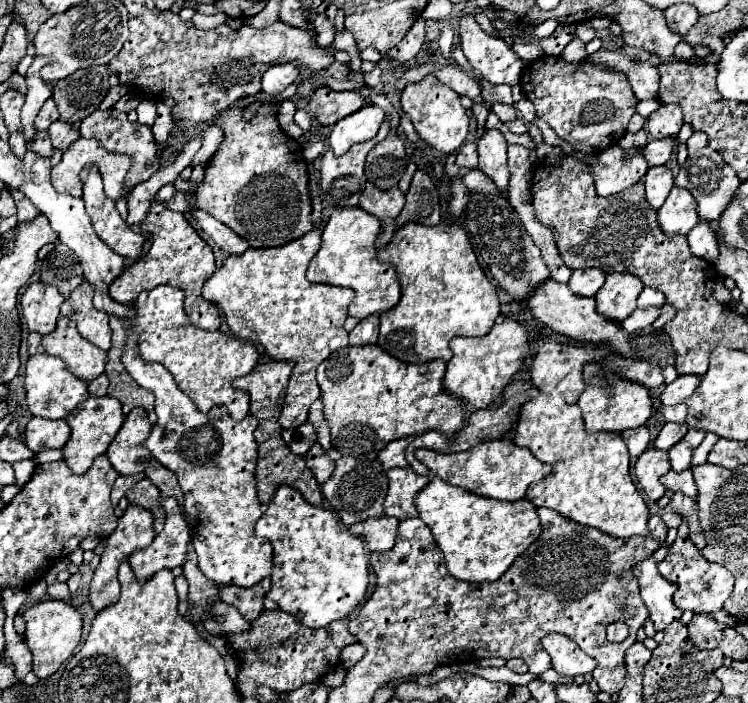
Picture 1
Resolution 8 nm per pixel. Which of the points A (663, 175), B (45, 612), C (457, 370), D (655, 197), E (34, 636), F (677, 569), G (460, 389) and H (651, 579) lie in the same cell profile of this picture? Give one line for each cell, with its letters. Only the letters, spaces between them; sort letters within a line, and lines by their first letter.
A D
B E
C G
F
H

